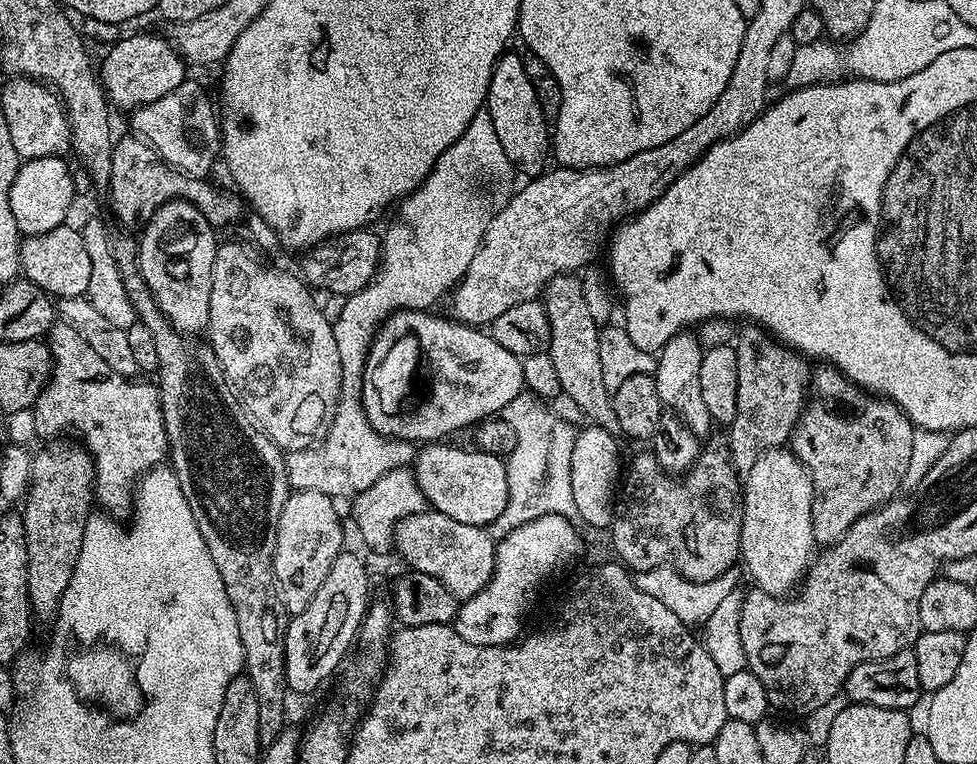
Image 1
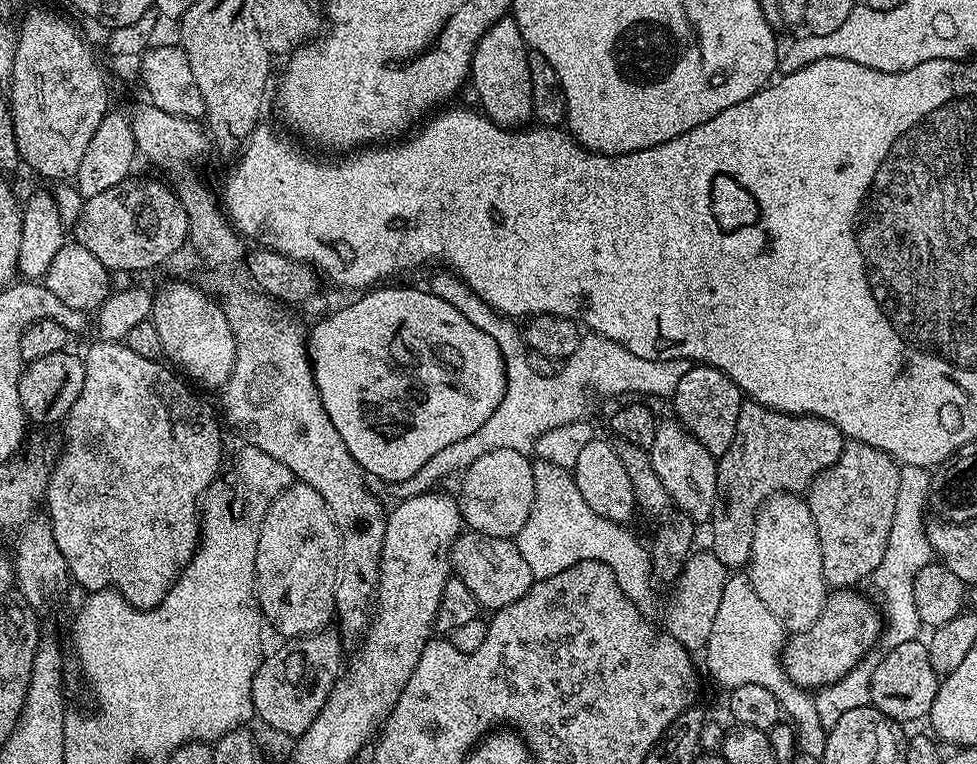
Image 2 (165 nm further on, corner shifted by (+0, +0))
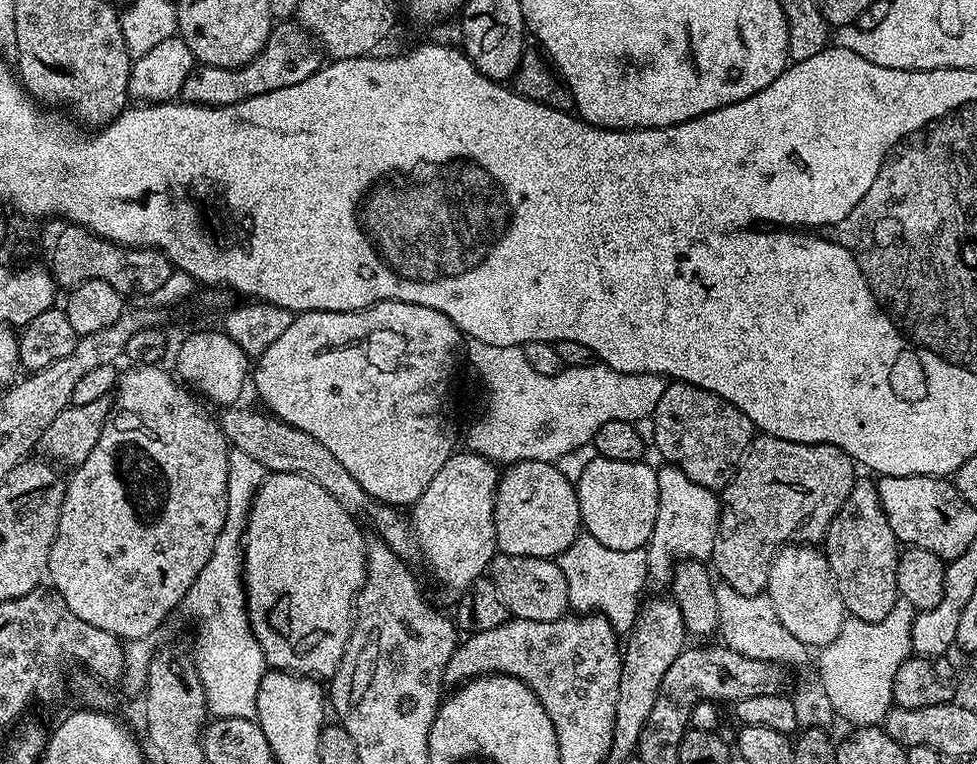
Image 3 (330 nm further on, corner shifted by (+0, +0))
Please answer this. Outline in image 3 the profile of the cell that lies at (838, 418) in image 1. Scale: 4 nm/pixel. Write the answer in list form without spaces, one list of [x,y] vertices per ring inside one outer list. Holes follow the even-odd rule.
[[[857,479],[850,490],[850,498],[842,502],[838,514],[834,514],[834,522],[830,522],[822,541],[822,551],[828,559],[838,594],[849,617],[878,622],[894,610],[898,599],[898,558],[902,548],[894,530],[890,530],[890,522],[886,522],[886,510],[882,510],[878,490],[871,479]]]

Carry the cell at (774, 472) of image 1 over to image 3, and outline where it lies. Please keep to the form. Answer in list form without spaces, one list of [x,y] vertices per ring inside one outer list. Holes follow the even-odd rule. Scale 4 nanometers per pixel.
[[[793,542],[781,548],[768,571],[766,595],[774,606],[774,614],[778,614],[778,622],[782,622],[782,626],[786,626],[786,630],[809,649],[825,648],[838,638],[838,630],[842,630],[846,619],[844,603],[838,594],[828,559],[819,547]]]

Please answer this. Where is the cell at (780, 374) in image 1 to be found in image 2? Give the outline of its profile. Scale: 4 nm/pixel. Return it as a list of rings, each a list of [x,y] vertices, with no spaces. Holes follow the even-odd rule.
[[[745,399],[738,414],[738,426],[734,442],[718,457],[716,473],[718,490],[716,491],[716,508],[712,512],[712,544],[710,551],[730,570],[740,570],[752,559],[754,526],[756,515],[764,501],[777,494],[800,494],[812,487],[812,481],[838,462],[846,443],[846,437],[830,422],[817,416],[791,416],[785,412],[776,412],[764,408],[754,400]]]

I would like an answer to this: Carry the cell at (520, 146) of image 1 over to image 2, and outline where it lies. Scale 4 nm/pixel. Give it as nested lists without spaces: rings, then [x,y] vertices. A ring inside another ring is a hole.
[[[511,18],[499,20],[489,26],[472,51],[470,88],[472,84],[484,115],[503,128],[516,130],[533,119],[529,51],[516,21]]]

